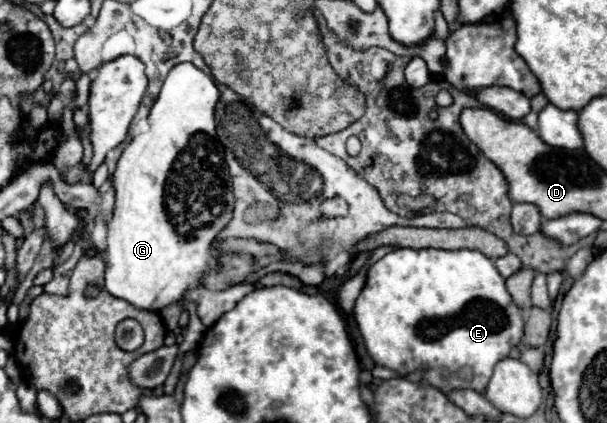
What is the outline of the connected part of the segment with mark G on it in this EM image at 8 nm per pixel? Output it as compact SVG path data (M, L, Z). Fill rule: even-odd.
M192 63L176 65L162 89L156 97L148 123L150 129L136 135L128 147L122 151L118 159L116 171L112 175L116 207L114 217L108 225L108 247L104 251L106 261L106 291L118 299L128 301L132 307L140 311L162 311L168 305L182 303L182 311L190 315L186 327L185 341L179 345L178 356L173 368L166 379L164 394L173 394L176 384L182 373L185 353L196 349L204 335L204 325L198 319L196 301L188 301L186 293L202 285L202 275L210 271L212 259L212 243L230 223L234 213L234 191L230 183L230 173L224 161L224 147L216 137L216 123L214 123L214 107L218 101L218 87L210 75L194 67Z

